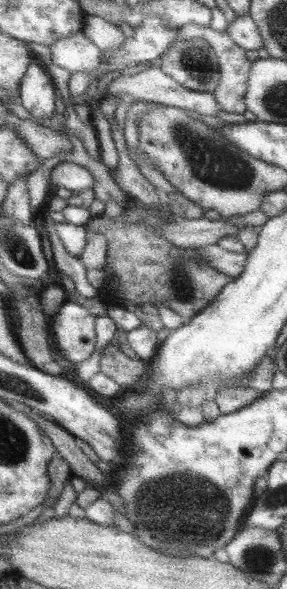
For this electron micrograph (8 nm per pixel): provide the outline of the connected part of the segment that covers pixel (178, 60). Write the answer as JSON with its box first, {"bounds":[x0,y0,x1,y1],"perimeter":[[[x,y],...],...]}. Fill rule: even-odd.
{"bounds":[158,38,218,92],"perimeter":[[[202,38],[176,42],[162,54],[158,67],[190,91],[213,92],[218,87],[216,54]]]}

